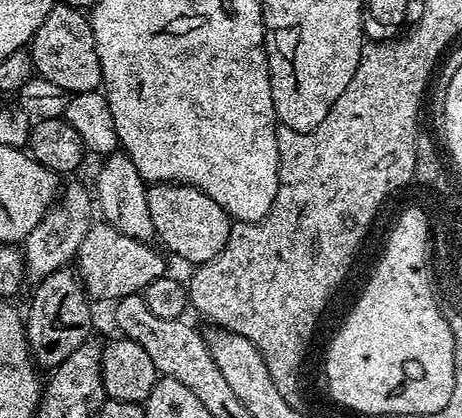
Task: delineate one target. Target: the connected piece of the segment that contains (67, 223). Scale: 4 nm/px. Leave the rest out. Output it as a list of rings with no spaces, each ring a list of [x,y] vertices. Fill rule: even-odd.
[[[70,186],[61,191],[60,197],[50,207],[40,224],[28,232],[24,241],[25,273],[34,280],[48,277],[50,273],[63,269],[67,264],[73,263],[77,256],[80,242],[90,231],[92,217],[92,194],[89,189],[82,186]]]

